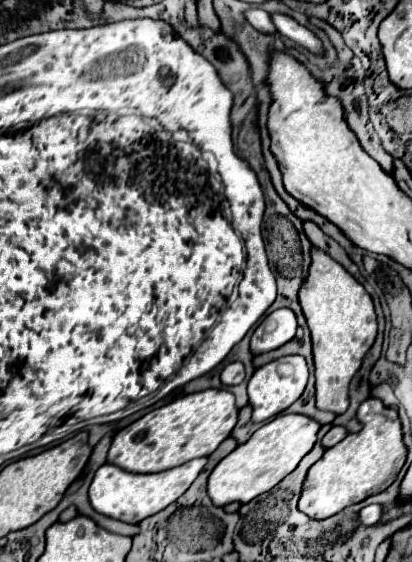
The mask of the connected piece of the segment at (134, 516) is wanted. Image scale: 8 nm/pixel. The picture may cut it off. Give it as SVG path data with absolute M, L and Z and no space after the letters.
M194 458L178 468L170 468L156 474L132 474L132 472L124 472L114 464L104 464L96 470L94 480L90 484L90 504L96 512L108 518L114 518L126 524L138 524L144 518L164 510L168 504L176 502L196 480L196 476L200 474L206 462L208 462L206 458Z

